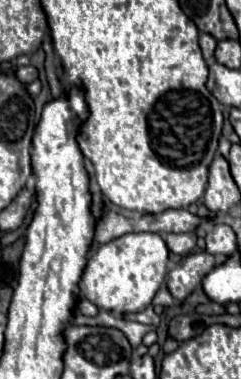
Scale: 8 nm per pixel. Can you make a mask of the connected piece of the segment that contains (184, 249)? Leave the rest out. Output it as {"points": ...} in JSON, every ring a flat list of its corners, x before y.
{"points":[[169,233,169,235,165,235,165,243,167,243,169,251,173,251,177,255,187,255,195,249,197,235,195,233]]}

